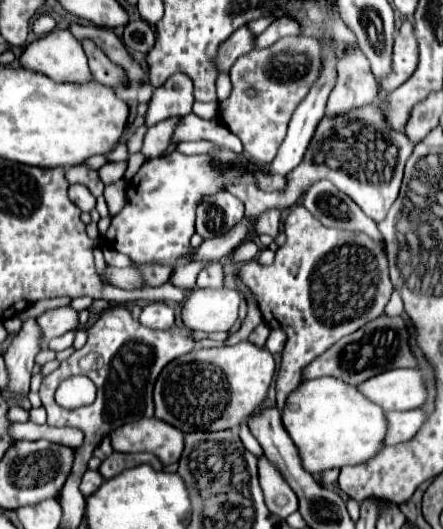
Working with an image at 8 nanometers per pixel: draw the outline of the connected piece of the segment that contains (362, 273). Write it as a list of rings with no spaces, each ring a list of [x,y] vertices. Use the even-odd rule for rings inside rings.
[[[302,205],[290,211],[284,231],[288,239],[270,267],[262,267],[256,259],[240,267],[240,277],[256,295],[264,323],[286,331],[288,337],[276,373],[278,409],[302,383],[302,369],[338,339],[378,319],[394,291],[384,249],[368,235],[322,227]]]

